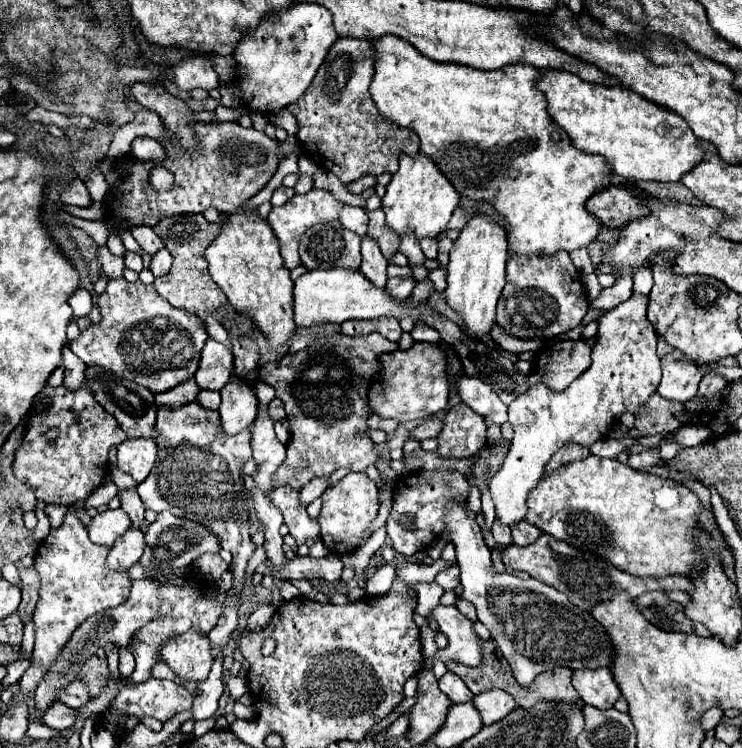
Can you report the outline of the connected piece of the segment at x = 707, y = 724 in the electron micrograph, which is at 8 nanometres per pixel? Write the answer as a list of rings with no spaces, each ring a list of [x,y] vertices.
[[[717,707],[717,709],[709,709],[709,711],[705,711],[703,717],[701,717],[701,727],[703,727],[705,731],[715,729],[721,719],[723,719],[723,709],[719,709],[719,707]]]

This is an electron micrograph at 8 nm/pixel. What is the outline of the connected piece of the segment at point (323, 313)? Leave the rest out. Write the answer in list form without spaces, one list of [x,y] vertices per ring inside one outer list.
[[[317,269],[307,271],[295,281],[293,309],[297,327],[309,327],[313,323],[343,323],[349,319],[377,319],[377,317],[415,317],[423,321],[423,309],[433,309],[429,303],[409,305],[407,301],[397,301],[387,295],[385,289],[377,289],[367,277],[351,269]]]

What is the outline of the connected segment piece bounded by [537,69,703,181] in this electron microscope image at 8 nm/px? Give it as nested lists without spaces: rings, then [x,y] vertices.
[[[547,69],[537,81],[537,89],[545,93],[549,115],[557,125],[561,125],[567,131],[573,145],[585,153],[595,153],[605,157],[611,171],[627,181],[639,181],[639,179],[679,181],[703,157],[703,149],[699,149],[697,145],[699,139],[693,135],[689,125],[677,113],[643,99],[635,91],[587,83],[581,81],[575,73],[567,73],[559,69]]]

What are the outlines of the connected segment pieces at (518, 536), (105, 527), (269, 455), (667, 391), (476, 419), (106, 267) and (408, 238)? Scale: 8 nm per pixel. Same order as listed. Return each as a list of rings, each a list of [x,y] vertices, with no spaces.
[[[521,521],[519,525],[511,527],[511,531],[513,531],[513,543],[517,543],[517,545],[529,545],[539,535],[543,535],[543,531],[539,531],[535,525],[531,525],[527,521]]]
[[[119,507],[115,511],[105,511],[99,513],[91,519],[91,523],[85,527],[89,533],[89,539],[97,545],[107,545],[111,547],[115,543],[117,537],[121,537],[127,529],[131,527],[131,521],[127,517],[127,513]]]
[[[267,407],[259,409],[255,423],[249,427],[251,431],[251,449],[253,459],[257,463],[257,471],[253,475],[255,489],[261,493],[273,491],[273,473],[285,461],[285,445],[279,443],[273,431],[273,419],[267,413]]]
[[[675,349],[665,357],[661,357],[661,367],[663,367],[663,377],[657,387],[657,393],[663,399],[671,399],[679,403],[691,401],[697,393],[703,371],[699,371],[695,363],[685,361],[685,355],[681,355]]]
[[[459,403],[443,419],[443,431],[437,435],[437,451],[445,459],[471,457],[485,445],[485,431],[483,417],[465,403]]]
[[[99,247],[97,249],[97,261],[101,265],[101,273],[107,275],[109,279],[119,279],[123,273],[123,257],[115,257],[111,255],[111,251],[107,247]]]
[[[407,231],[407,233],[403,235],[399,251],[409,259],[409,265],[423,265],[423,263],[425,263],[425,255],[423,255],[423,251],[421,251],[421,247],[419,247],[419,241],[417,241],[417,237],[413,235],[413,231]]]

